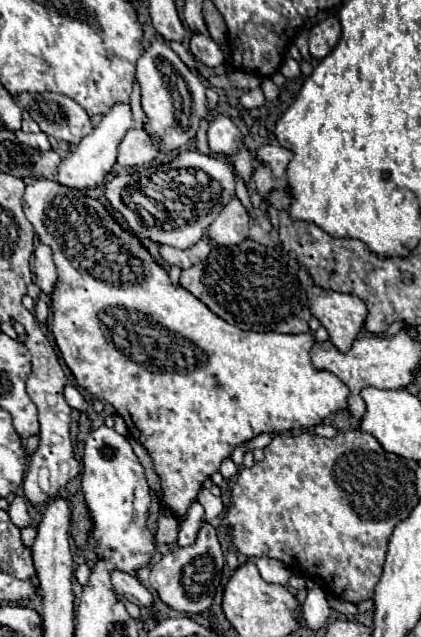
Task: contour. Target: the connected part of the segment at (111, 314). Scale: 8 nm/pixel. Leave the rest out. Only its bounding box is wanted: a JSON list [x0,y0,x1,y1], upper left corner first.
[23,179,349,521]

